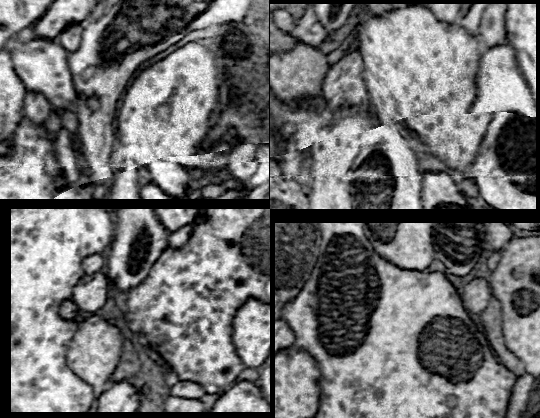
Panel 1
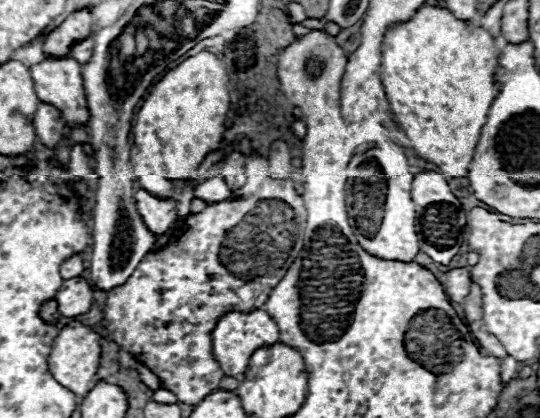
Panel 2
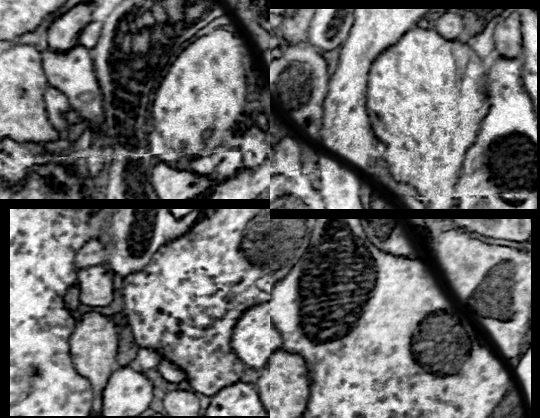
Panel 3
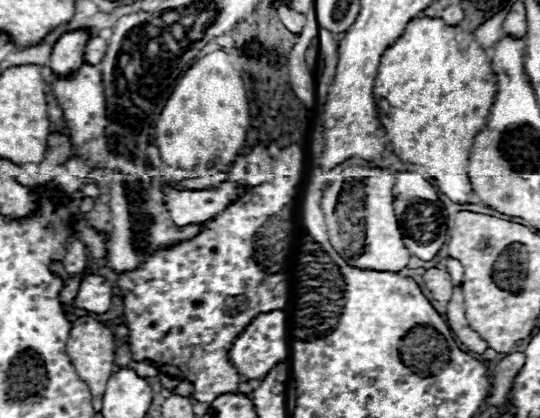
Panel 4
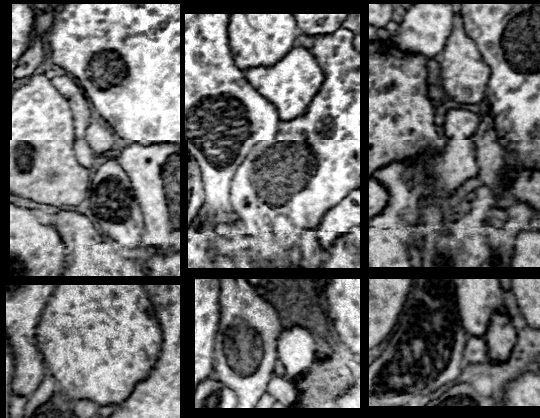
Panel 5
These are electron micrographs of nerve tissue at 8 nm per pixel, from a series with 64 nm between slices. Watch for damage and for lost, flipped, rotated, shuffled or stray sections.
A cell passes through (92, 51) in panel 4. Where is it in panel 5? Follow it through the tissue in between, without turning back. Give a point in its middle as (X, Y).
(475, 350)

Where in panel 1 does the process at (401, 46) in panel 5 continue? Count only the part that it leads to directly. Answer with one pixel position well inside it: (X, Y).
(117, 407)

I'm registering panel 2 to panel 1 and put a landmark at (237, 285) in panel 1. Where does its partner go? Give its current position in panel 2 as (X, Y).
(215, 293)

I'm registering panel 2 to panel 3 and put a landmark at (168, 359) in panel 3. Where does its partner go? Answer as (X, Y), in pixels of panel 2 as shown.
(151, 367)

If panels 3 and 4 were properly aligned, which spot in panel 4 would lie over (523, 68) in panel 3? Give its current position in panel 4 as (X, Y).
(524, 52)

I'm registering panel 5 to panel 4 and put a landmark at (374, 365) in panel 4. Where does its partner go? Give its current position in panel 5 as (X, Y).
(160, 59)

